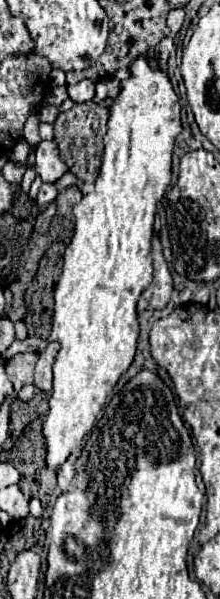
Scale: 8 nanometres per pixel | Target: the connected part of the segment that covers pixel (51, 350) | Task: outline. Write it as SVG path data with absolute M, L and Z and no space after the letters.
M53 341L39 355L39 361L35 365L35 387L41 391L51 391L51 383L53 383L51 367L53 367L53 361L57 357L57 351L59 351L59 343Z

